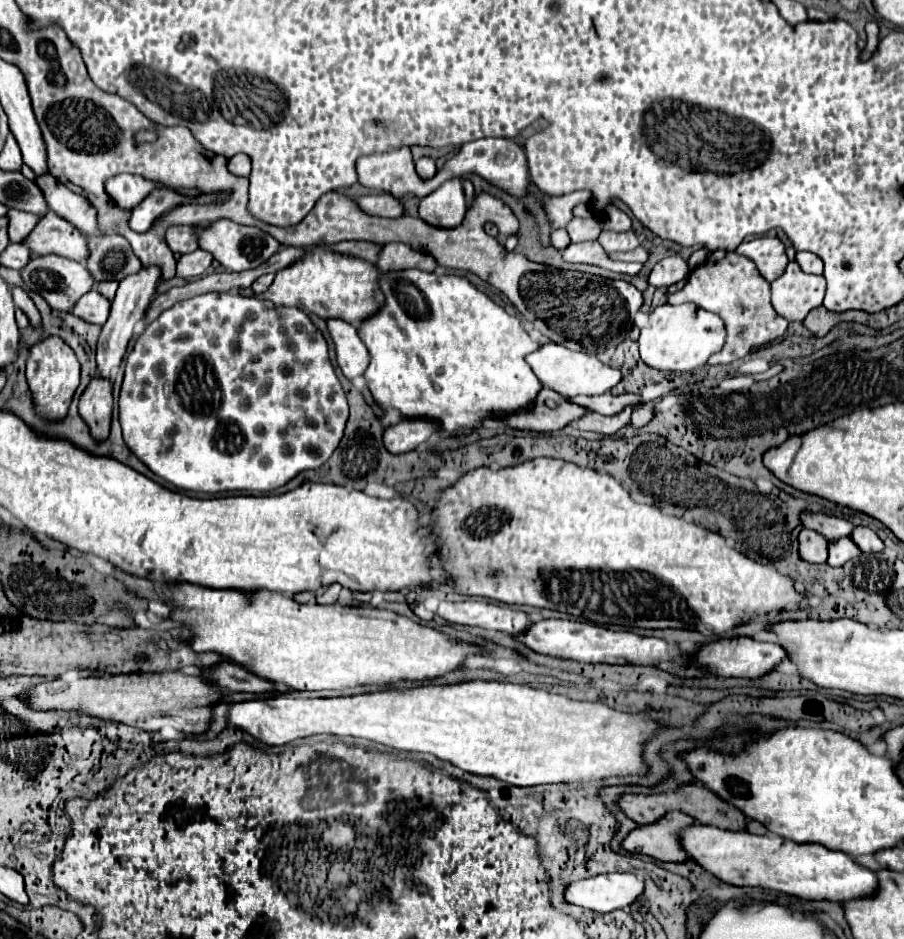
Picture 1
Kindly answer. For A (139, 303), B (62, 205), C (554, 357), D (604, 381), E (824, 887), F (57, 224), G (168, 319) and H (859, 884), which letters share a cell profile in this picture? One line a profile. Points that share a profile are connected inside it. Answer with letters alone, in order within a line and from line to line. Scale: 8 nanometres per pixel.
A
B
C D
E H
F
G

